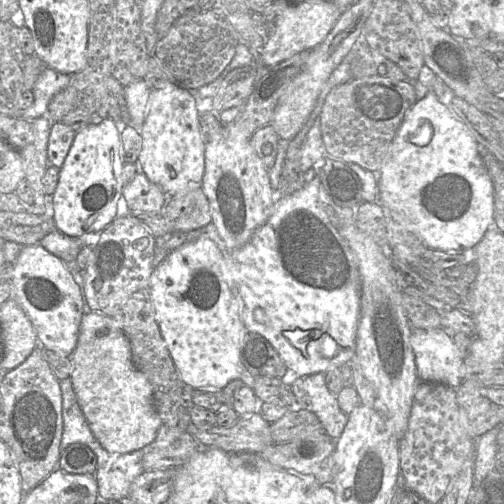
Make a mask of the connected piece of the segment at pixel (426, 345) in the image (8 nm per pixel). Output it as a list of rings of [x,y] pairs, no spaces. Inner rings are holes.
[[[443,327],[413,329],[411,344],[421,381],[459,387],[464,378],[463,360]]]

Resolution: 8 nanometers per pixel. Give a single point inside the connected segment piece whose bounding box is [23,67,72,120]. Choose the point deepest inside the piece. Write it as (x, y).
(50, 82)

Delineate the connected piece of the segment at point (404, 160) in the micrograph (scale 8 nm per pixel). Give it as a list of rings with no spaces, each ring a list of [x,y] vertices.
[[[428,91],[428,94],[422,99],[417,100],[415,104],[407,110],[377,171],[377,176],[380,193],[378,203],[383,210],[385,210],[385,217],[391,216],[394,221],[417,236],[430,249],[446,252],[464,252],[474,248],[489,228],[496,229],[494,223],[494,188],[484,162],[478,152],[473,134],[455,111],[450,111],[448,107],[443,105],[433,91]]]

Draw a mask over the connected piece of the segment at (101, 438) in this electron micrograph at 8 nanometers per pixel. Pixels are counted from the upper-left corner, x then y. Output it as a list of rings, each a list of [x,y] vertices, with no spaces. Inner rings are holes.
[[[84,313],[71,355],[71,381],[81,410],[97,441],[112,453],[130,453],[151,444],[162,420],[153,402],[146,375],[132,359],[129,341],[112,317]]]

